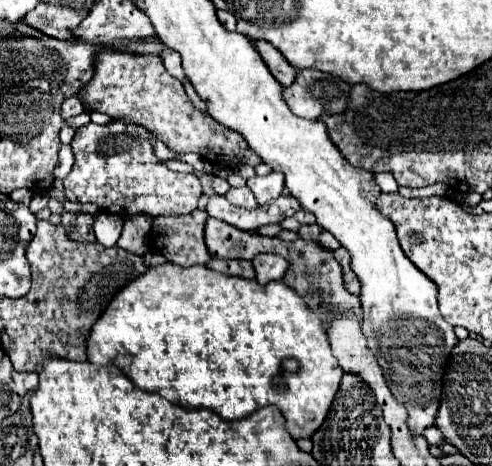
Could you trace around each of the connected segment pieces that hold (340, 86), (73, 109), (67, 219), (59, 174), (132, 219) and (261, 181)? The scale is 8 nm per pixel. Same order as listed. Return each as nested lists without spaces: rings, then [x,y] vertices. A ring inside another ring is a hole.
[[[300,70],[294,84],[290,88],[284,88],[284,98],[296,116],[314,120],[314,118],[320,118],[322,114],[344,112],[348,102],[350,102],[350,90],[352,88],[354,88],[352,84],[344,82],[338,76],[330,76],[330,74],[324,74],[318,70]]]
[[[76,96],[68,98],[68,100],[62,104],[62,118],[64,118],[64,120],[68,120],[70,116],[76,116],[76,114],[80,114],[80,112],[84,112],[84,106],[82,106],[82,102],[80,102]]]
[[[64,212],[62,214],[62,224],[66,226],[66,232],[72,240],[76,242],[94,242],[94,216],[92,214],[74,214],[74,212]]]
[[[62,146],[60,148],[60,158],[58,158],[58,166],[56,166],[56,172],[54,172],[54,178],[56,180],[64,180],[72,169],[72,148],[70,146]]]
[[[150,214],[128,216],[124,222],[124,230],[118,240],[118,246],[122,246],[128,252],[134,252],[134,254],[144,254],[146,238],[150,234],[152,222],[154,222],[154,216],[150,216]]]
[[[270,172],[266,176],[254,176],[248,180],[248,188],[256,196],[258,204],[266,204],[282,194],[284,188],[284,174]]]

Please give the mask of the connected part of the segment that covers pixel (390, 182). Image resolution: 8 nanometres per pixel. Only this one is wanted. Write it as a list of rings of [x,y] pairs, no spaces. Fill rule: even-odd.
[[[376,174],[376,182],[382,192],[396,192],[398,190],[398,184],[392,174]]]

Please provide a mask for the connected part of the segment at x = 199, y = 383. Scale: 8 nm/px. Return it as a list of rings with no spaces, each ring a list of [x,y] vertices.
[[[164,262],[160,266],[152,266],[146,270],[146,274],[138,276],[136,280],[132,280],[128,286],[124,286],[114,300],[108,304],[106,312],[100,316],[100,320],[92,326],[90,338],[88,338],[88,360],[92,364],[114,364],[118,366],[136,386],[140,386],[146,392],[156,392],[162,398],[166,398],[168,402],[174,402],[178,406],[184,408],[208,408],[214,410],[220,418],[224,420],[239,420],[254,412],[260,406],[266,404],[274,404],[282,416],[284,416],[284,424],[286,430],[290,432],[290,436],[294,440],[300,438],[312,438],[312,434],[320,428],[320,424],[324,422],[330,404],[338,392],[340,386],[340,378],[344,374],[344,370],[338,366],[338,360],[334,358],[330,344],[328,344],[328,336],[326,330],[320,322],[320,318],[314,314],[314,310],[310,310],[310,306],[304,302],[304,298],[300,294],[296,294],[290,286],[286,286],[284,282],[272,282],[268,286],[260,286],[256,280],[244,280],[238,276],[226,276],[220,272],[214,272],[206,266],[190,266],[190,268],[182,268],[178,264],[170,264]]]

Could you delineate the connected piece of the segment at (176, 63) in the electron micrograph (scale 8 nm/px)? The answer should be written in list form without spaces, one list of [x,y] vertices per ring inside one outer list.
[[[168,48],[166,56],[162,56],[162,60],[164,60],[166,70],[170,70],[170,74],[172,74],[174,78],[178,78],[180,82],[184,82],[184,80],[186,80],[186,72],[184,72],[184,68],[182,68],[180,54],[178,54],[178,52],[174,52],[174,50],[170,50],[170,48]]]

